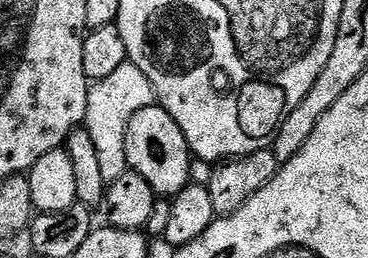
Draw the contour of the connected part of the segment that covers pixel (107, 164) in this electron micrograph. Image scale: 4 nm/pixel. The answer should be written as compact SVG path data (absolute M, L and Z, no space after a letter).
M128 60L119 68L115 68L111 76L90 85L83 126L89 132L96 155L99 156L100 171L106 184L119 180L119 176L123 176L129 170L125 151L127 128L137 112L154 105L154 102L155 91L151 80L147 80L147 76L139 72L136 64Z

